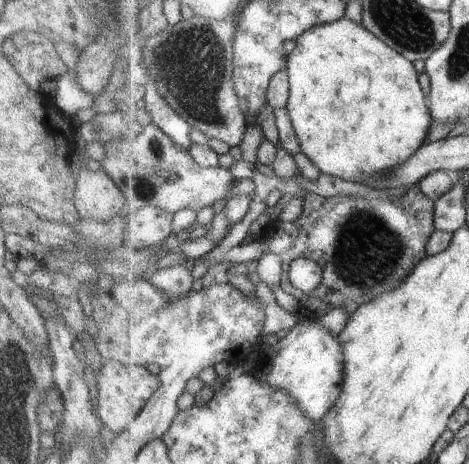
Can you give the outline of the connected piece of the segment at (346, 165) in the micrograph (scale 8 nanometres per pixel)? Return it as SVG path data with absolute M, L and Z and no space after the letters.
M344 18L329 24L320 24L306 30L300 38L296 38L297 47L290 54L288 60L288 70L291 77L291 98L288 104L288 111L292 118L292 123L300 141L302 142L303 153L318 168L321 173L336 176L351 182L358 182L362 185L368 185L374 180L378 180L380 176L390 174L392 170L396 170L398 166L406 164L416 152L420 151L422 146L426 145L426 138L430 136L430 128L432 128L432 100L430 96L424 92L422 82L420 82L420 73L418 68L414 66L406 56L403 56L398 50L386 44L376 34L373 34L364 26L363 22L354 22L348 18Z

